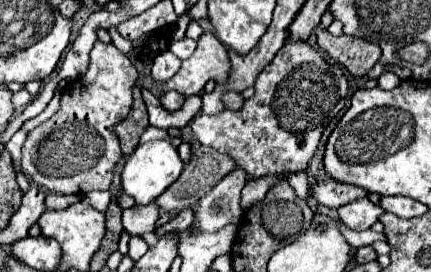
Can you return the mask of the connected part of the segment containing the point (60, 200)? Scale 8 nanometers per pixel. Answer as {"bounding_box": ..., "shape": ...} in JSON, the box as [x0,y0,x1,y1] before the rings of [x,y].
{"bounding_box":[45,193,81,210],"shape":[[[49,193],[45,197],[45,204],[50,209],[61,210],[69,207],[70,205],[81,200],[81,196],[70,195],[58,195],[55,193]]]}

